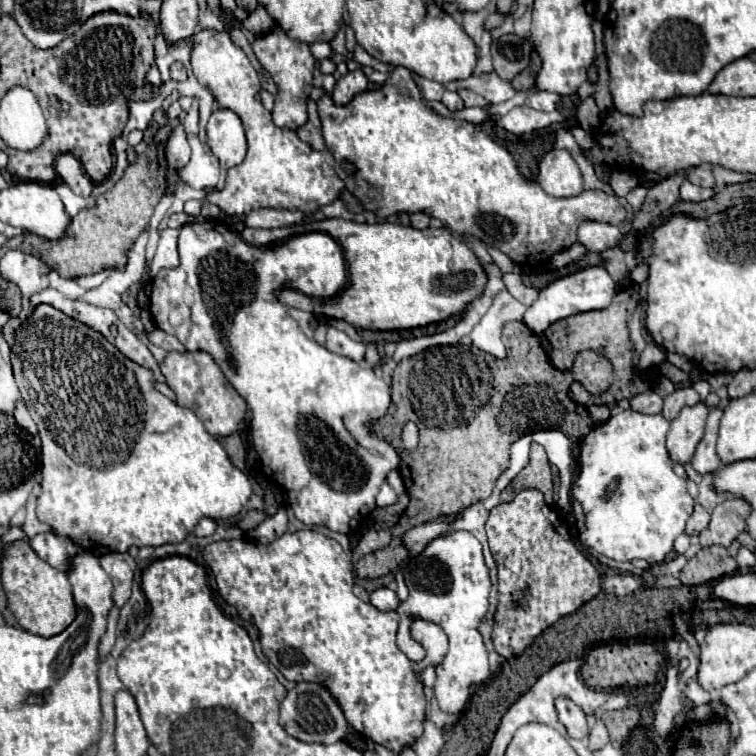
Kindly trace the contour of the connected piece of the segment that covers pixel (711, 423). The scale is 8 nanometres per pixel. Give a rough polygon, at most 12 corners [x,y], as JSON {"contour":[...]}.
{"contour":[[710,408],[706,434],[692,468],[710,474],[720,468],[716,452],[722,410]]}

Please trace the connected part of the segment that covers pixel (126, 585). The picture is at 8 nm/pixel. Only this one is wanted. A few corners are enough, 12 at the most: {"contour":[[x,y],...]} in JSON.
{"contour":[[104,554],[104,572],[114,582],[114,604],[132,594],[136,562],[130,554]]}

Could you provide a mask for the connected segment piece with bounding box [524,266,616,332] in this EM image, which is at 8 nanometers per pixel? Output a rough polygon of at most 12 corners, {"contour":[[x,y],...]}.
{"contour":[[604,266],[554,280],[524,324],[544,332],[560,318],[608,308],[616,284]]}

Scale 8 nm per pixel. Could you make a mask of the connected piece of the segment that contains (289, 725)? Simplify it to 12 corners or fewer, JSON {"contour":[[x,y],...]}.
{"contour":[[298,682],[280,724],[308,744],[348,734],[342,708],[320,682]]}

